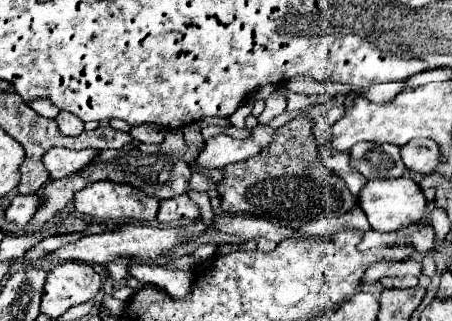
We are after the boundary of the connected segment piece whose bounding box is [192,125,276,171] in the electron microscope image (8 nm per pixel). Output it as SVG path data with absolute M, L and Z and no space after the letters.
M256 125L252 129L252 135L242 141L232 139L228 135L216 135L206 141L202 153L192 163L192 171L196 171L196 169L206 171L206 169L214 169L214 167L222 169L230 163L238 163L248 157L254 157L260 153L260 149L264 145L268 145L272 141L274 131L276 129L272 129L272 127Z

